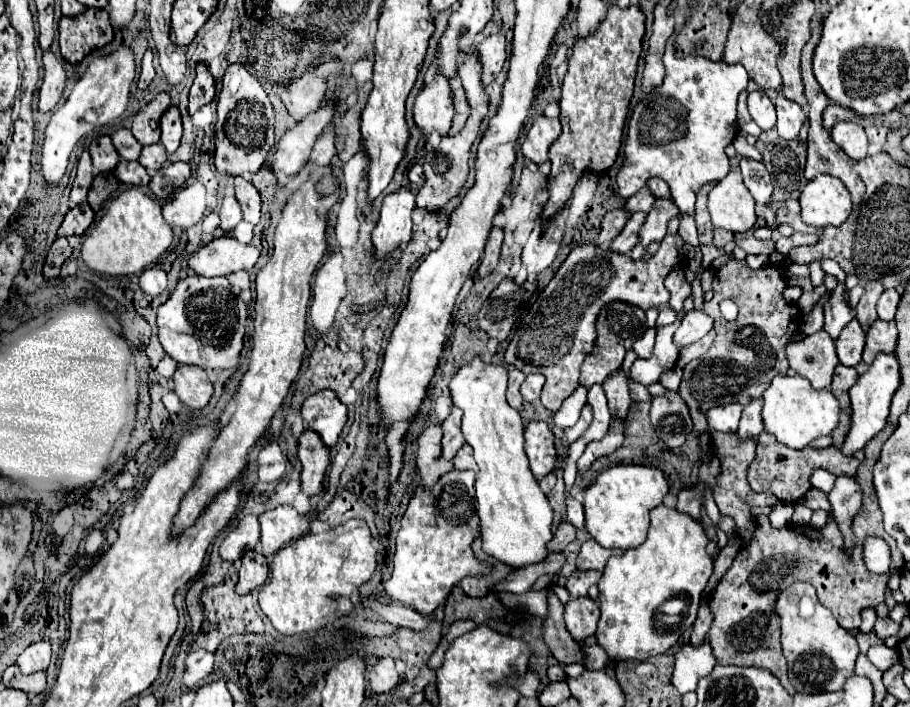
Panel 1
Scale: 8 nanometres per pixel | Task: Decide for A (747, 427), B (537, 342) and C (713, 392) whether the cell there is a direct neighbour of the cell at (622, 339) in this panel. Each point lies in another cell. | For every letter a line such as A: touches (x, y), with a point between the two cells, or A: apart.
A: apart
B: touches (595, 328)
C: apart

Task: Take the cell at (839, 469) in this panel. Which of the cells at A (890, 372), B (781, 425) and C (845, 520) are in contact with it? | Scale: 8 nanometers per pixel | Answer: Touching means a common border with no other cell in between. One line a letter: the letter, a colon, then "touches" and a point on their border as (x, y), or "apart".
A: touches (844, 454)
B: touches (782, 442)
C: touches (846, 476)

